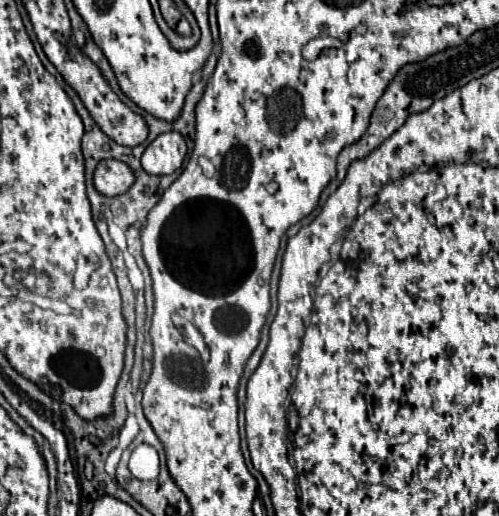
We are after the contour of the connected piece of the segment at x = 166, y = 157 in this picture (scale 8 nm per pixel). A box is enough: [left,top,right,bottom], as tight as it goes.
[141,132,187,174]

